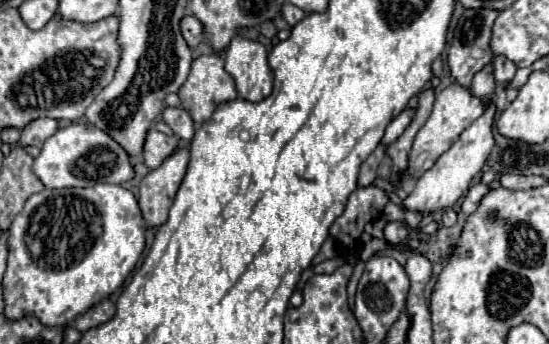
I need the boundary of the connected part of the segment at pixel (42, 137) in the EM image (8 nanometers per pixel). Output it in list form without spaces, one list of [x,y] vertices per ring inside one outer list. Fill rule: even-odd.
[[[37,118],[33,122],[29,122],[19,138],[21,146],[43,146],[43,142],[53,136],[59,128],[59,122],[55,118]]]

